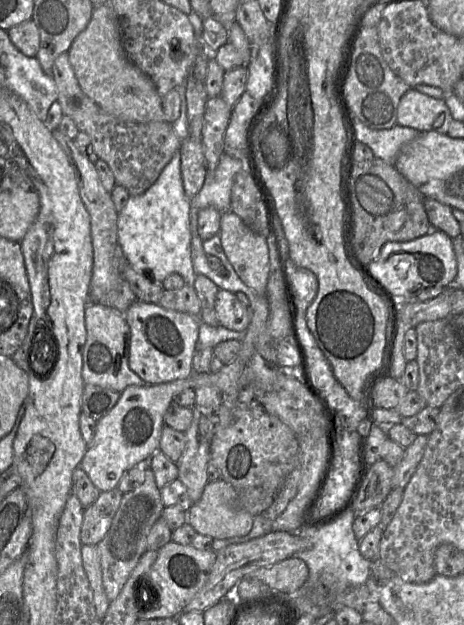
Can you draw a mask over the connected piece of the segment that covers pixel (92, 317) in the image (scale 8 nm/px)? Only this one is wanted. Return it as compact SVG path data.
M89 303L85 309L86 342L83 350L82 378L86 384L98 385L122 392L129 386L145 386L129 367L128 338L129 325L125 312L99 303Z

